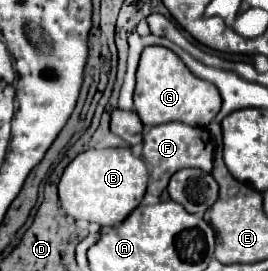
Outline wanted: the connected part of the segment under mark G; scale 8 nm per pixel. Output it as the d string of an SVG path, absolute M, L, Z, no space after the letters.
M147 46L141 52L137 68L137 86L135 86L135 112L139 114L145 126L157 126L165 122L185 122L189 126L205 128L219 112L221 98L219 90L211 82L197 80L181 58L163 46Z

